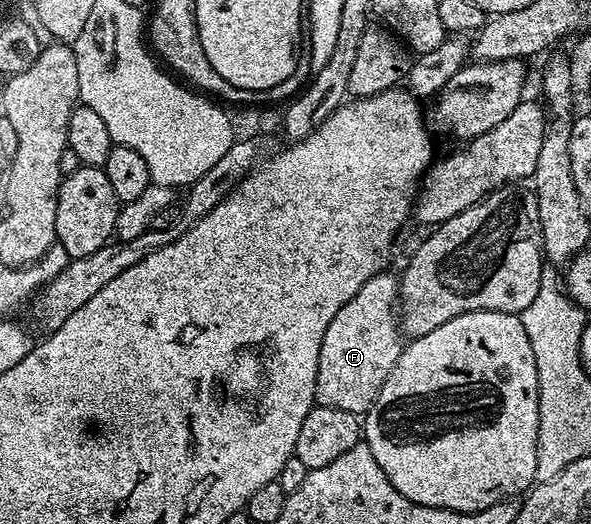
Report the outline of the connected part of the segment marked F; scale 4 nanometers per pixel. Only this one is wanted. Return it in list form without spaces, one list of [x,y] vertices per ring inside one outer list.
[[[390,271],[378,273],[328,323],[324,343],[320,343],[320,367],[316,371],[314,400],[324,407],[365,411],[371,409],[404,348],[400,328],[400,281]]]

